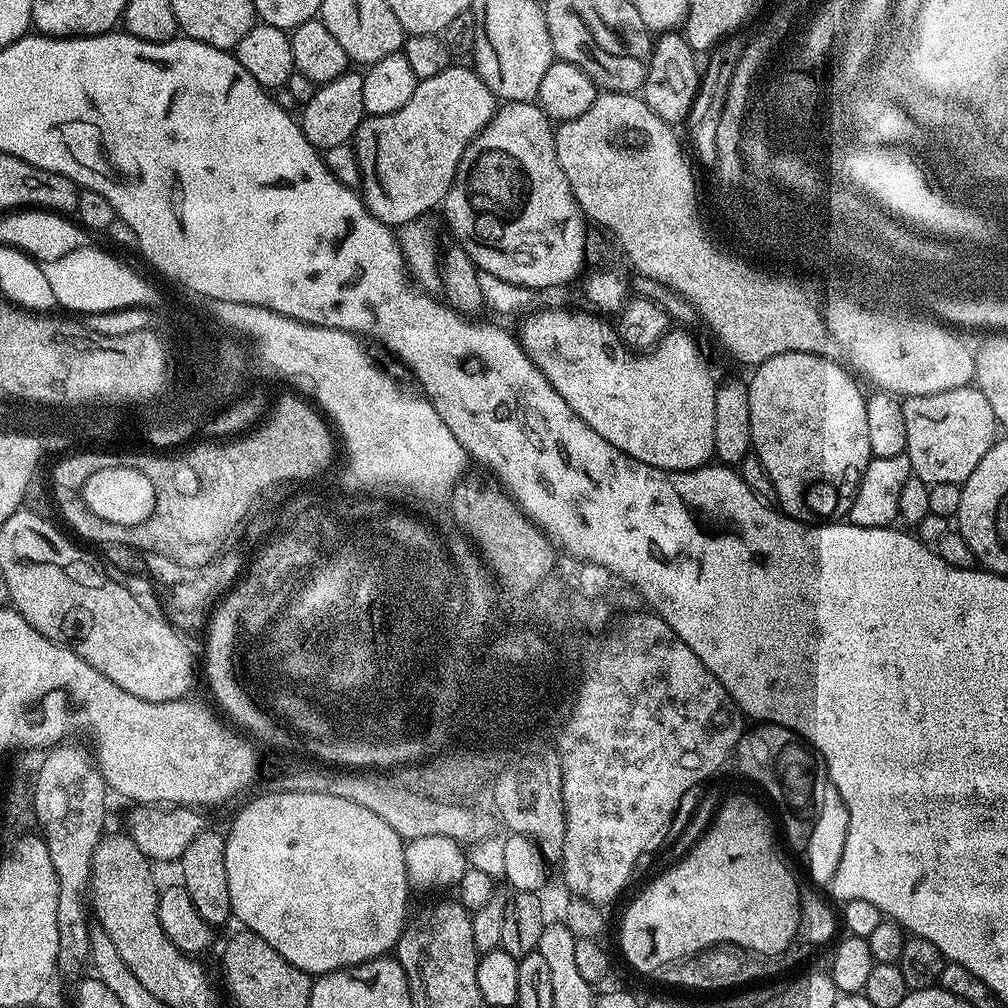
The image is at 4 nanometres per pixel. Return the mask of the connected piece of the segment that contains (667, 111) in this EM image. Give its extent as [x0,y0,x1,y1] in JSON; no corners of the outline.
[642,30,701,125]

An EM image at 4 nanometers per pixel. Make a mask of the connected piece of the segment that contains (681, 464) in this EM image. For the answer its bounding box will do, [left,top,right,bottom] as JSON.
[522,312,718,472]

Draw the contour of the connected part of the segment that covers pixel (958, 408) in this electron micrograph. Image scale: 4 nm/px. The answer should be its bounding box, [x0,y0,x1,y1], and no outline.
[904,386,998,486]

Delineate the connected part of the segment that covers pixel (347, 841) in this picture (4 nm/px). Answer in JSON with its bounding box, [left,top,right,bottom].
[226,794,410,976]

